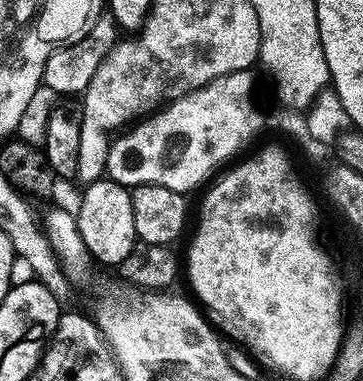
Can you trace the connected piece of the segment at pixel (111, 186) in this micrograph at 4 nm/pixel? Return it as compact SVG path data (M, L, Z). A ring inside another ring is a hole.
M99 178L81 189L82 201L76 207L80 238L99 265L117 266L132 254L139 243L136 222L132 219L131 189L109 178Z

